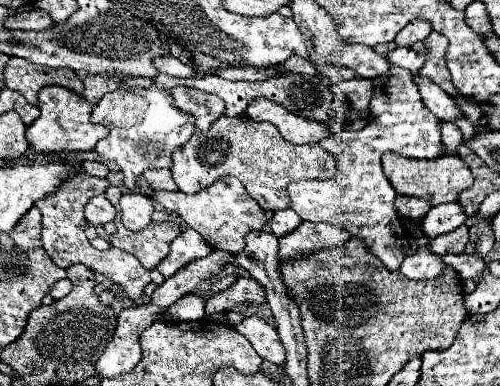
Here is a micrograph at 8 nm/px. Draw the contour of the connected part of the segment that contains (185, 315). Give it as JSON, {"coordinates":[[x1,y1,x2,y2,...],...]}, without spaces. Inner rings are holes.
{"coordinates":[[185,295,177,303,167,307,165,313,173,321,201,321,205,317,203,307,205,307,205,299,201,299,199,295]]}

